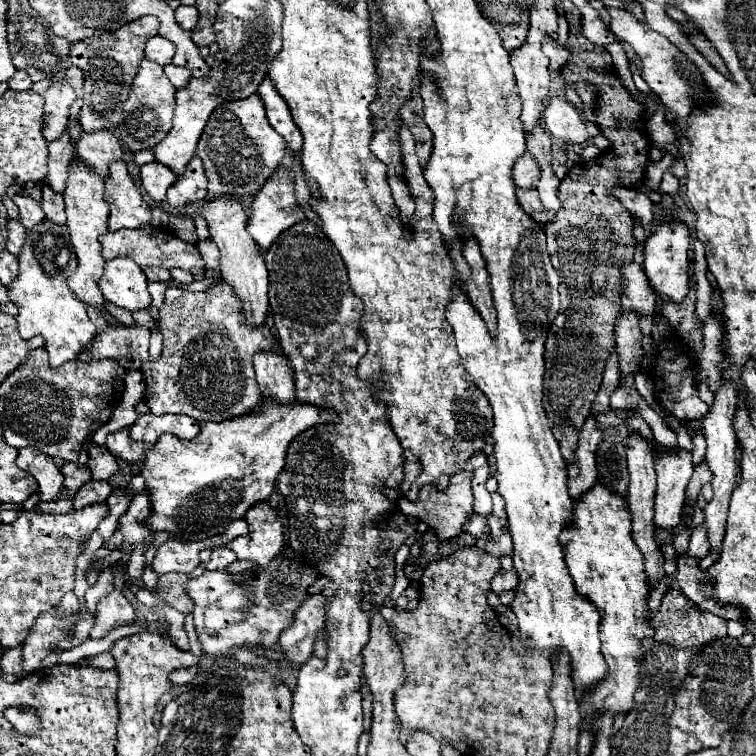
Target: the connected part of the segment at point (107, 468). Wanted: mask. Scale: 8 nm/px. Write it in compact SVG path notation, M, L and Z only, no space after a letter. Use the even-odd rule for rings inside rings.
M90 445L90 447L88 447L88 455L90 455L88 467L90 467L90 471L92 471L92 479L104 481L104 479L110 479L110 477L118 471L116 457L114 457L112 453L108 453L104 447Z

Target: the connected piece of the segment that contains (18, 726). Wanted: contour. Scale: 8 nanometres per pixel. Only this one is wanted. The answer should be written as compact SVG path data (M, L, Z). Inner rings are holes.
M8 707L4 710L4 716L15 727L15 729L23 734L29 735L38 731L41 720L32 709L18 709Z

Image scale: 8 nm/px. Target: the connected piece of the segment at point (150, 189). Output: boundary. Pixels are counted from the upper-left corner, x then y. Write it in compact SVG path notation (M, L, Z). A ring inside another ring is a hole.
M154 161L144 165L140 169L140 173L142 173L142 187L150 195L150 199L154 203L164 203L166 191L176 181L176 175L168 167L164 167L160 163L154 163Z

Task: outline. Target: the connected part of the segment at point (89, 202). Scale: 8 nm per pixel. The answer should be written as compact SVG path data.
M80 161L72 163L68 185L64 191L64 201L66 201L70 243L78 257L78 269L74 275L68 277L68 287L74 291L76 299L80 299L84 305L98 309L100 315L108 317L106 299L102 297L102 293L98 289L98 281L102 279L104 267L106 267L106 259L102 257L102 251L100 251L100 235L108 233L106 225L108 225L108 213L110 213L110 207L104 201L104 181L98 175L92 175L84 163L80 163Z

